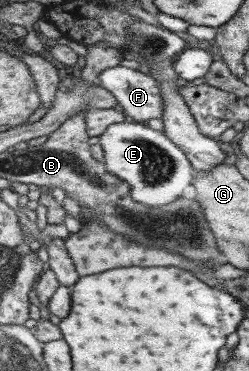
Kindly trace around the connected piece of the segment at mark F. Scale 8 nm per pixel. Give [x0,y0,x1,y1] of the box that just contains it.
[99,65,163,123]

